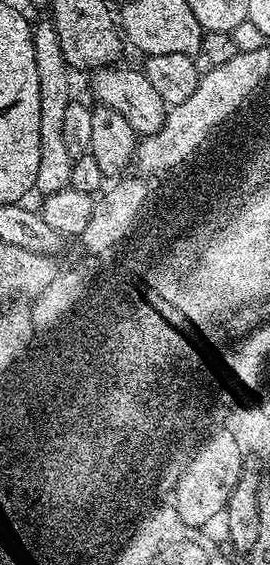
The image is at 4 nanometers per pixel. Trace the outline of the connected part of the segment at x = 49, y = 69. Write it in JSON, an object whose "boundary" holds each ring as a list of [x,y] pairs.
{"boundary":[[[52,21],[32,23],[33,47],[35,48],[35,72],[39,72],[39,172],[35,187],[38,195],[54,194],[66,189],[71,180],[74,158],[67,152],[67,144],[63,140],[63,112],[69,107],[69,74],[71,68],[63,56],[63,47],[59,44],[59,32]]]}

